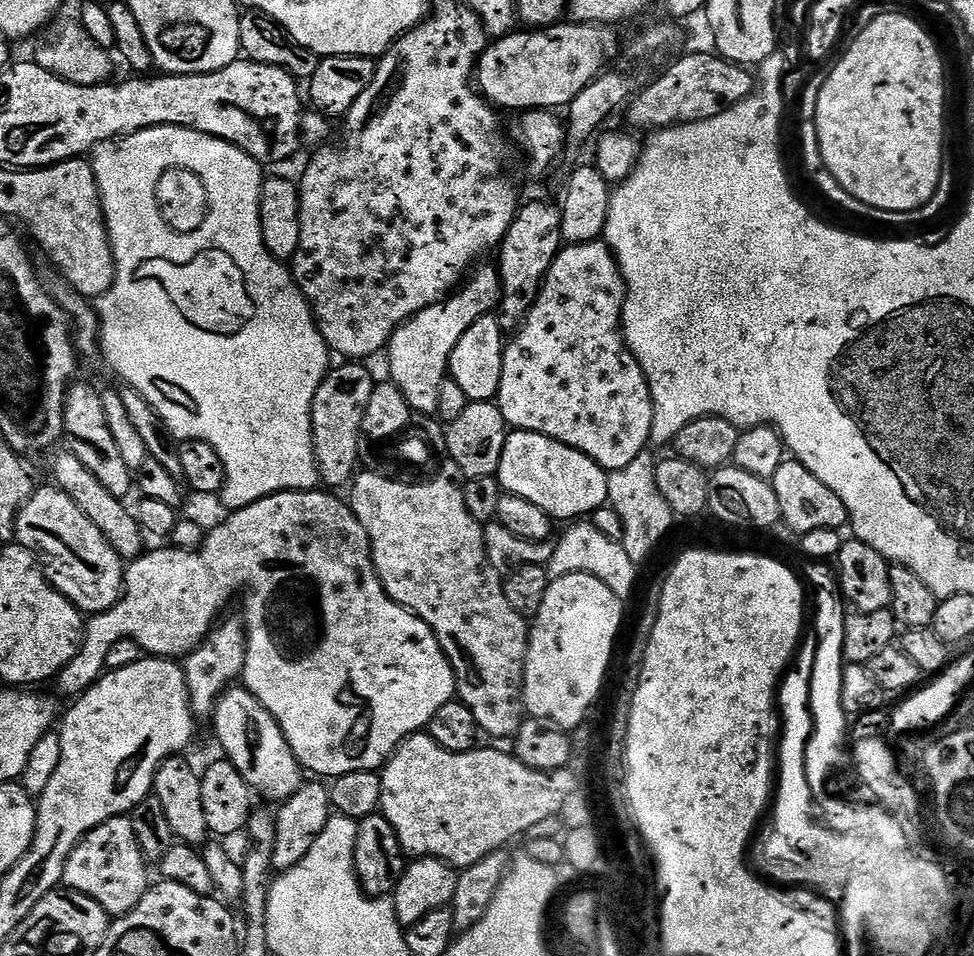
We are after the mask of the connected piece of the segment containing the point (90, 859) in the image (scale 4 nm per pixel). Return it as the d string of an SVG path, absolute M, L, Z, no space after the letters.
M127 815L112 816L94 830L86 833L76 844L76 849L68 855L62 881L65 889L86 894L109 917L124 916L148 893L149 861L145 860L134 838L134 826Z

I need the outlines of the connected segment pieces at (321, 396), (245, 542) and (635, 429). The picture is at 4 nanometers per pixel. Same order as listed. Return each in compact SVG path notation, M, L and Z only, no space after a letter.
M340 362L337 368L335 365L329 371L314 394L312 441L316 465L325 485L347 485L360 464L362 418L366 414L366 405L370 403L370 394L374 387L374 379L372 380L371 374L363 368L364 366L360 362Z
M313 490L310 492L279 492L273 496L262 498L245 508L237 508L227 513L221 524L209 527L204 534L204 541L198 548L156 548L145 551L138 559L131 561L124 570L124 590L120 593L118 602L110 610L95 613L87 621L84 629L84 641L80 644L78 654L66 667L60 671L58 683L68 698L75 698L95 684L105 671L106 650L114 646L122 638L136 640L138 646L152 658L184 658L189 652L194 651L205 636L212 631L214 625L221 619L224 607L232 600L235 592L244 591L244 616L242 623L246 629L248 645L246 646L246 662L244 663L243 687L248 689L259 704L276 719L290 750L295 754L301 769L317 772L320 776L335 778L342 774L354 774L358 770L375 772L383 769L391 756L396 753L396 748L410 736L417 735L421 730L427 729L430 718L441 706L446 706L456 696L456 679L430 626L422 622L413 612L394 602L386 594L382 582L372 564L372 547L368 541L366 530L362 522L352 512L351 503L339 500L328 492Z
M591 240L585 244L569 244L561 247L560 253L554 258L550 270L546 274L544 283L540 285L540 291L536 293L536 299L528 305L528 311L524 313L522 323L515 329L516 337L507 341L502 362L502 382L496 395L495 403L500 406L500 413L504 420L513 429L522 432L537 432L543 436L554 438L582 454L586 454L594 462L598 462L605 472L622 470L638 458L649 447L652 439L652 395L648 389L646 378L642 374L642 366L634 358L634 354L628 349L624 340L620 314L624 311L624 276L616 265L616 256L610 251L608 245L600 240Z

